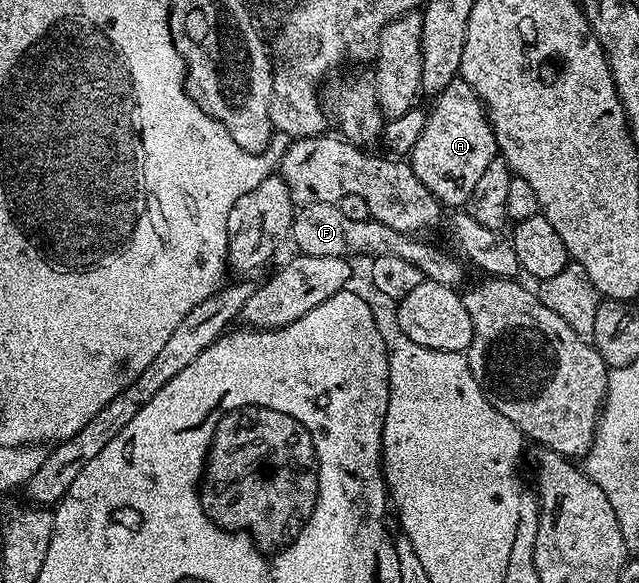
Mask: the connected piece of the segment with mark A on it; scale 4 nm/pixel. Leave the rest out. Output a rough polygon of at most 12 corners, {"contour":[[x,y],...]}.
{"contour":[[460,76],[433,99],[409,167],[442,207],[468,203],[498,157]]}

